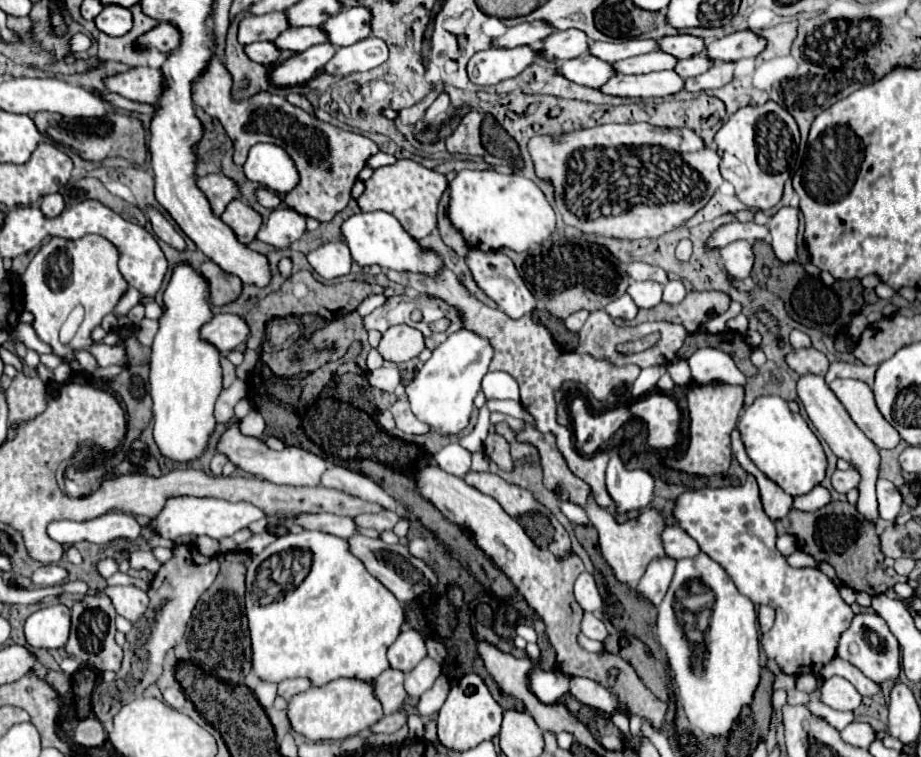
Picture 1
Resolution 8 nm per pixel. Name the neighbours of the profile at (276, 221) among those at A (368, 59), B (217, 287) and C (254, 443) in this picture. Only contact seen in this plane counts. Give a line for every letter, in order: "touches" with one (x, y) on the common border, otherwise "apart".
A: apart
B: apart
C: apart

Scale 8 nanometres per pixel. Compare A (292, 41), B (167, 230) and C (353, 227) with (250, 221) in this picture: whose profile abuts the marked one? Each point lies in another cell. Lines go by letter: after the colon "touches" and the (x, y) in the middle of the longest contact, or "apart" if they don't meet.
A: apart
B: apart
C: apart

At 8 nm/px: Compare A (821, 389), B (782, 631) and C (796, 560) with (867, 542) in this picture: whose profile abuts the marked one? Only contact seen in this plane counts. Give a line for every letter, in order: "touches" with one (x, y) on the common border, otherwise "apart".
A: touches (863, 517)
B: touches (775, 528)
C: touches (808, 554)

